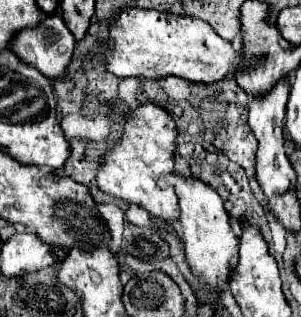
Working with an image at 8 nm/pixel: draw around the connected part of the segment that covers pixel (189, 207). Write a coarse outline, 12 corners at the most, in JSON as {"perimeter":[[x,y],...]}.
{"perimeter":[[161,175],[179,197],[191,271],[217,289],[239,239],[211,185]]}

